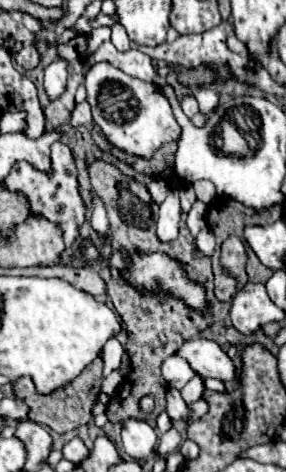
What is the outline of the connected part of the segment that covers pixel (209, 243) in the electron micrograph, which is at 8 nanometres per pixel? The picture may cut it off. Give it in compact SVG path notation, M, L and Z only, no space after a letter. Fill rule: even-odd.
M202 228L200 234L198 234L198 240L196 240L196 246L198 246L198 250L200 250L204 256L212 256L212 254L214 254L214 248L216 248L214 234L212 234L208 228Z

